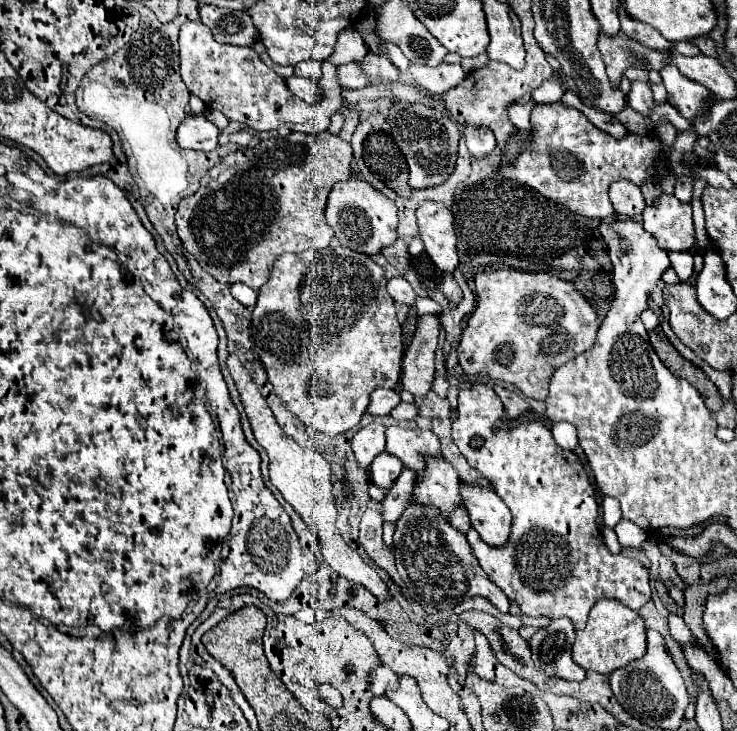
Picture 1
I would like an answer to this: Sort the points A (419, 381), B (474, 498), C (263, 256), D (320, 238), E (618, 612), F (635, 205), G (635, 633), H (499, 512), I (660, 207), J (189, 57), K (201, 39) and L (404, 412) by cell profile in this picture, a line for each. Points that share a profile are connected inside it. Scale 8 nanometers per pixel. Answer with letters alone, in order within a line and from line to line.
A
B H
C D
E G
F
I
J K
L

